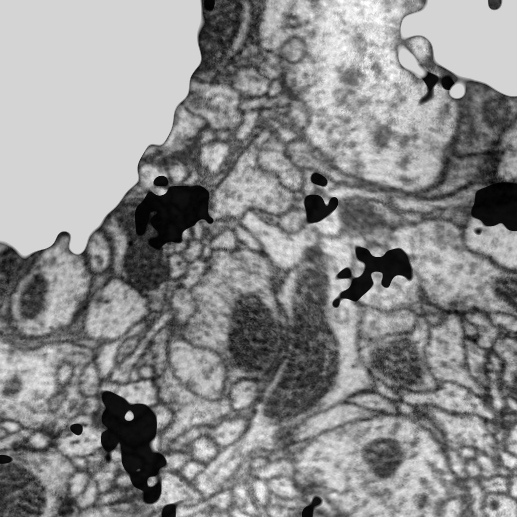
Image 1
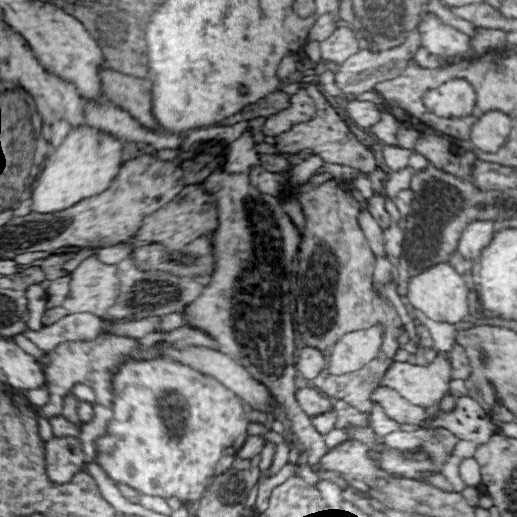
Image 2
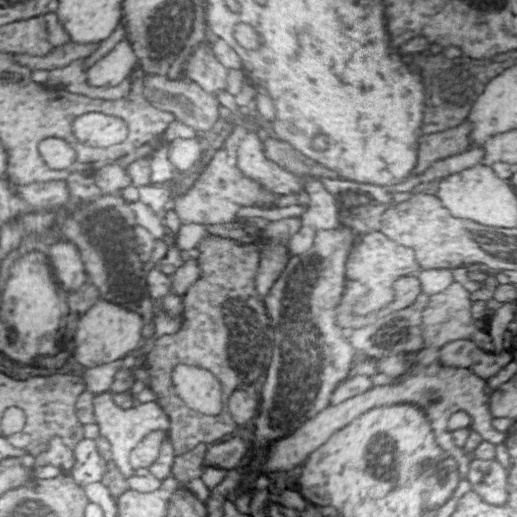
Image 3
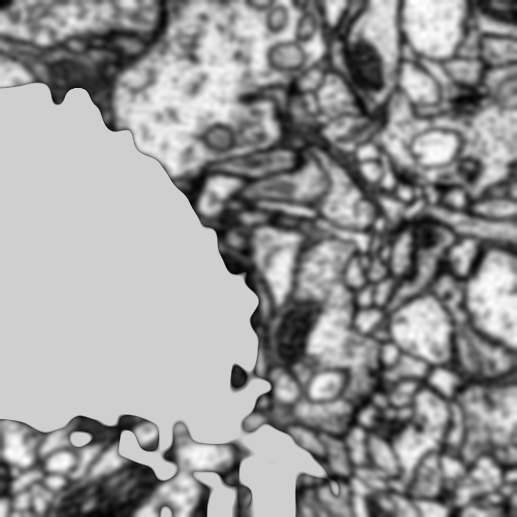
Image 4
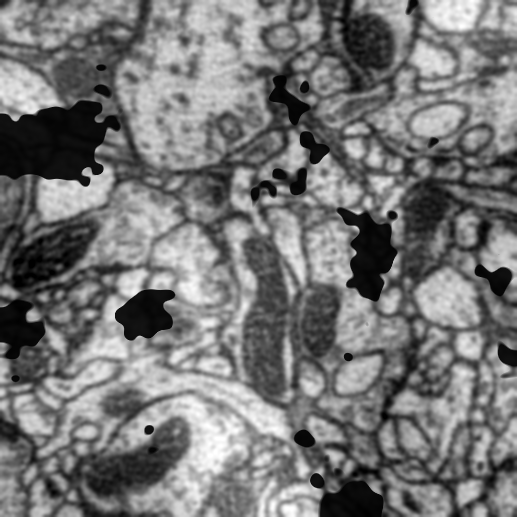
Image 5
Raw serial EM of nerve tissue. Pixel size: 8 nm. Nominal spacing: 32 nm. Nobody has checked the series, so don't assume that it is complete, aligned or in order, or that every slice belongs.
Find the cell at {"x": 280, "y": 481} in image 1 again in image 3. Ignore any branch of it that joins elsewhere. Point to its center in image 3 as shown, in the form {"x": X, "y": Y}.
{"x": 291, "y": 499}

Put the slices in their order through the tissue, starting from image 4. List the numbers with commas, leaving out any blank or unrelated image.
4, 5, 3, 2, 1

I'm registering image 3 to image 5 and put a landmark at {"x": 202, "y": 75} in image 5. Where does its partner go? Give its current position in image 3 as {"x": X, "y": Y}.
{"x": 336, "y": 94}

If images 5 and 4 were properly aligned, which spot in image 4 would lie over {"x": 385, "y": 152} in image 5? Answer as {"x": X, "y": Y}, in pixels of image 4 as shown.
{"x": 396, "y": 178}

